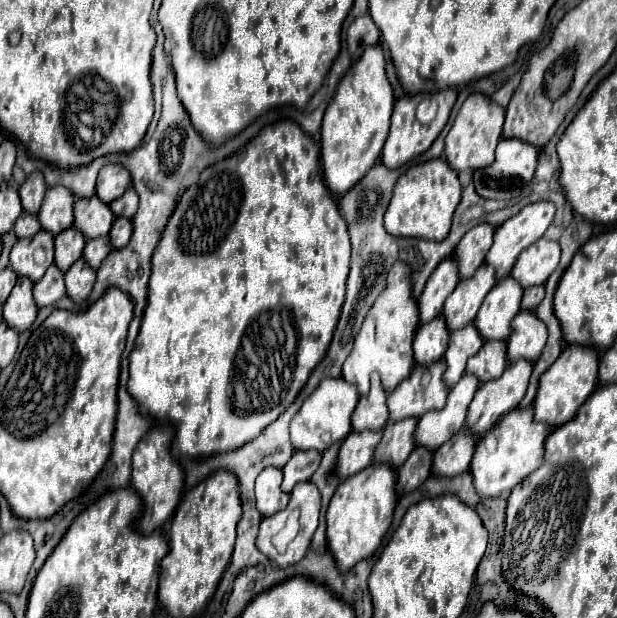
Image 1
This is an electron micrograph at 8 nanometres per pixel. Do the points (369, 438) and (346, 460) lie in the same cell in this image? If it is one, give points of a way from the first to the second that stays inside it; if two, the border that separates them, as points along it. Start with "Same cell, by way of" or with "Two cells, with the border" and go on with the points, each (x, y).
Same cell, by way of (344, 450)

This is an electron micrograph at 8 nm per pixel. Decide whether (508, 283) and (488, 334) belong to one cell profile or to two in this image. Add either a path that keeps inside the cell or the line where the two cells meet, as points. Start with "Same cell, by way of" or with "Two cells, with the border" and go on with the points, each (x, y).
Same cell, by way of (494, 304), (486, 331)

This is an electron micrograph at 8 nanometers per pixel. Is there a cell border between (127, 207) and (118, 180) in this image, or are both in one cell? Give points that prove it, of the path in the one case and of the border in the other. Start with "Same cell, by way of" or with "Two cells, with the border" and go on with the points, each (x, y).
Two cells, with the border (109, 205), (111, 202), (113, 202), (113, 200), (116, 200), (119, 196), (122, 196), (127, 191), (127, 188), (132, 187)

